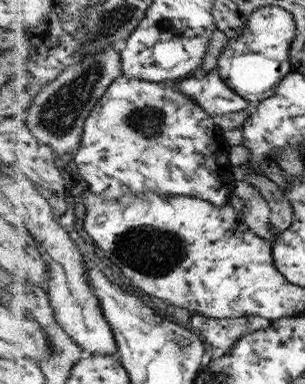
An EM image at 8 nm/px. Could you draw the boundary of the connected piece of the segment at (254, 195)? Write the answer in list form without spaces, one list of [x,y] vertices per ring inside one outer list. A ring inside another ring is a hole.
[[[241,182],[236,188],[236,195],[244,201],[246,207],[243,218],[247,225],[250,225],[251,229],[255,230],[255,233],[258,233],[263,239],[273,243],[281,232],[270,229],[271,210],[259,187],[248,182]]]

